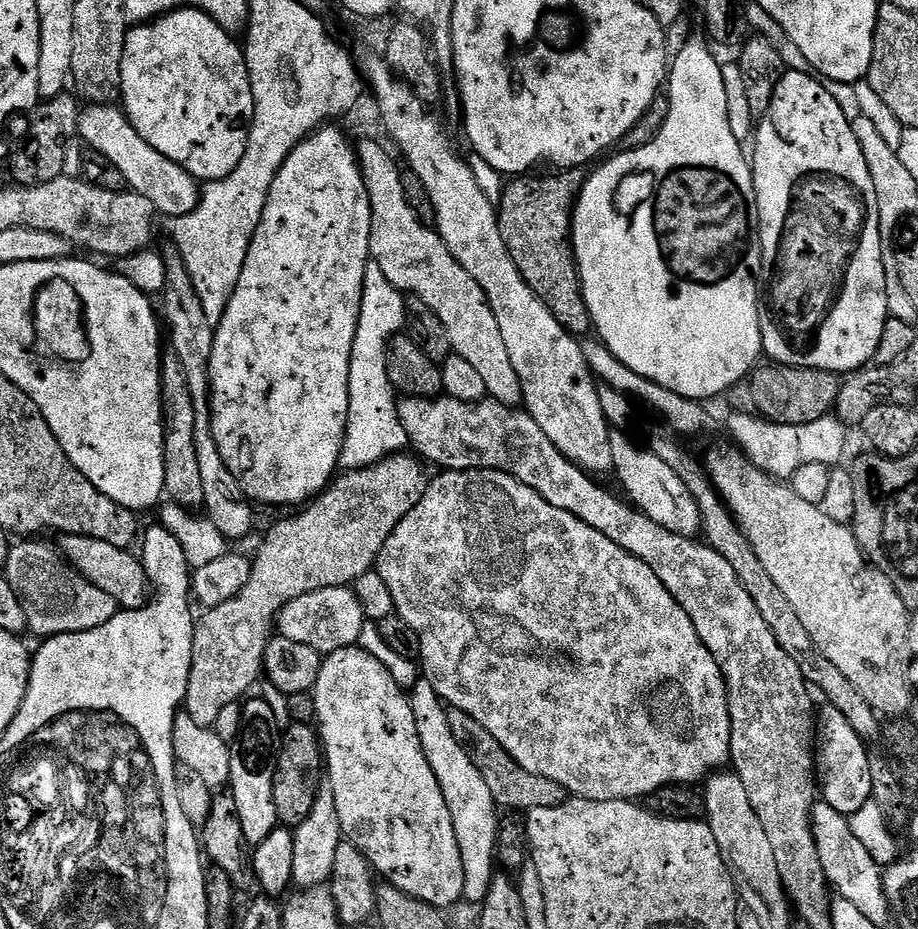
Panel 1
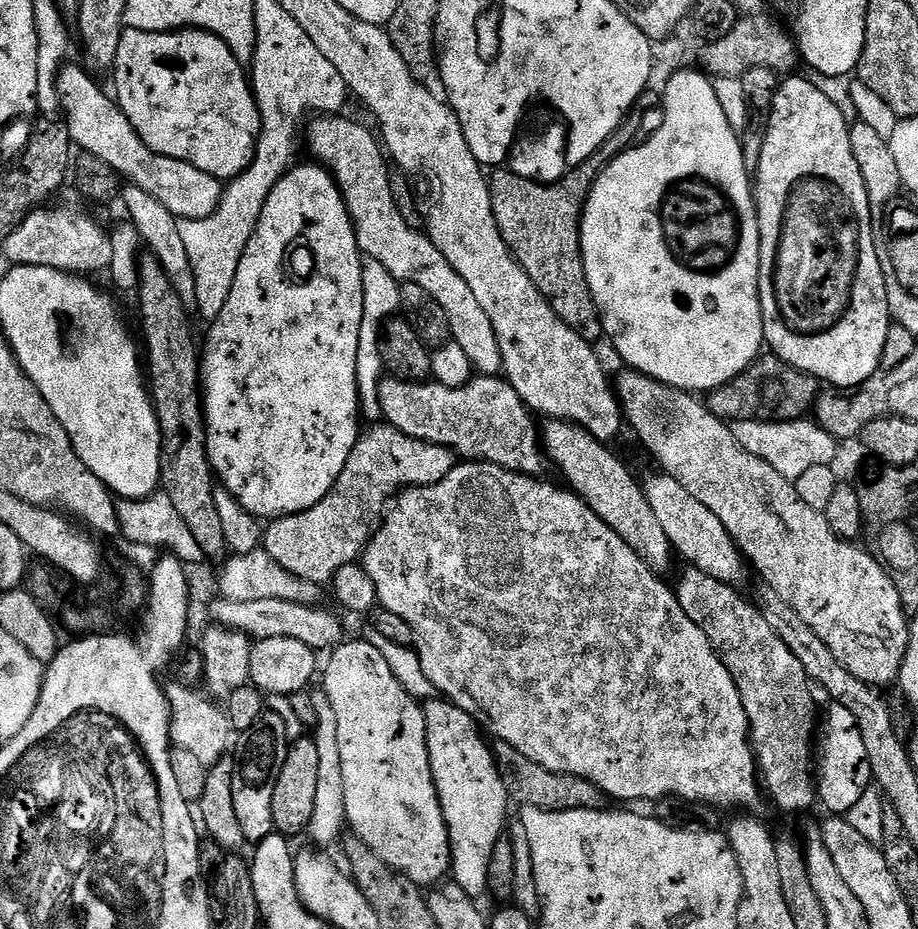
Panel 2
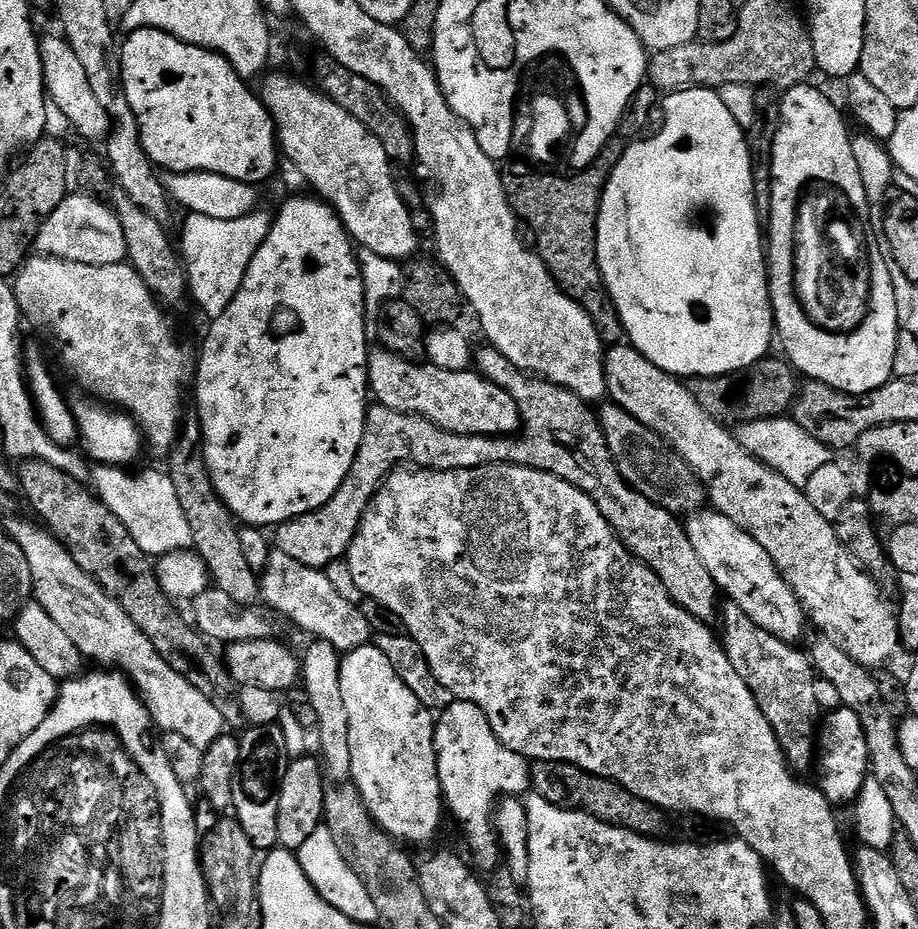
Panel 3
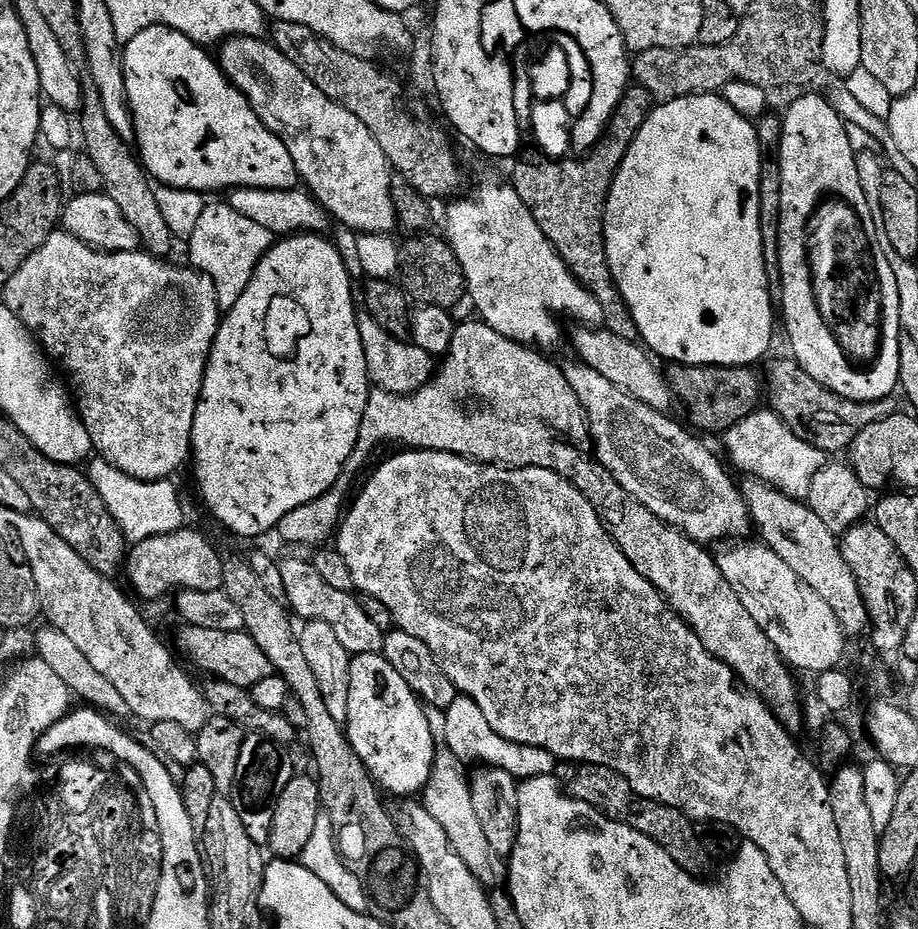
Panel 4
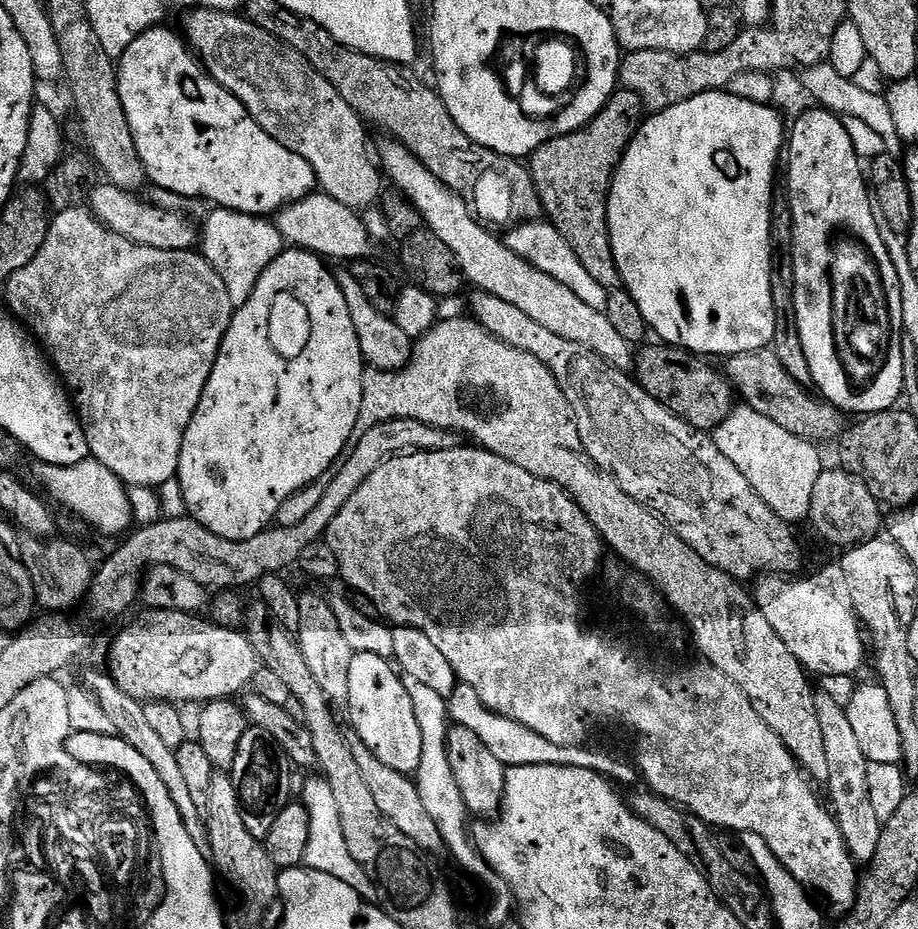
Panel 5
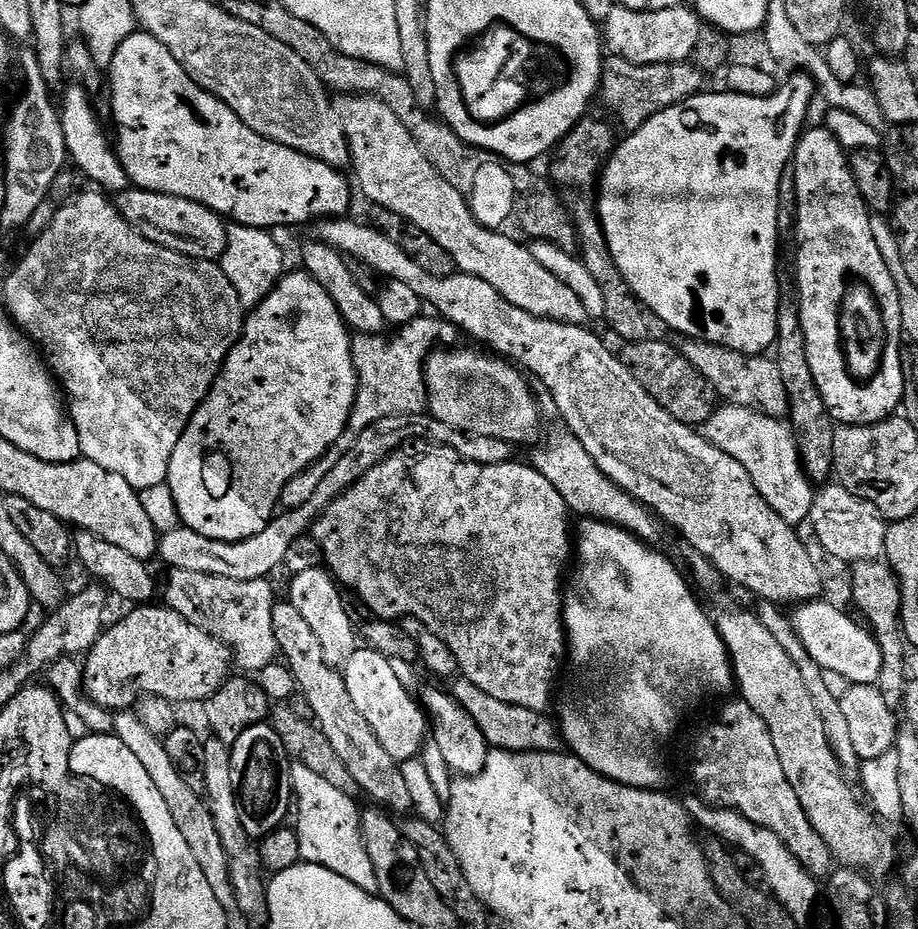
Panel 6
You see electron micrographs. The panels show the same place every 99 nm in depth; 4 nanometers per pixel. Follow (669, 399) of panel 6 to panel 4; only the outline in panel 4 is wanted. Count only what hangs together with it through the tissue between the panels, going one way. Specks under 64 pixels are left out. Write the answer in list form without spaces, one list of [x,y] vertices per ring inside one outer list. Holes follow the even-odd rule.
[[[674,364],[666,368],[666,379],[672,390],[673,397],[688,411],[692,419],[691,427],[704,432],[729,432],[742,418],[750,418],[750,414],[758,411],[766,388],[762,376],[752,366],[727,368],[721,364]]]

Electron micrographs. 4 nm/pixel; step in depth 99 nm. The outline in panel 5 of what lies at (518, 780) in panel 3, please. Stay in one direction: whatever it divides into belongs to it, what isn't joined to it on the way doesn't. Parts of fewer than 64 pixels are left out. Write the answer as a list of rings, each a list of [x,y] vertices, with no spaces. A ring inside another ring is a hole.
[[[458,683],[452,696],[447,698],[448,715],[453,725],[474,730],[486,746],[490,746],[490,751],[494,758],[501,760],[508,768],[514,766],[574,766],[582,770],[594,770],[598,774],[608,777],[617,785],[632,784],[638,780],[638,772],[631,763],[619,760],[616,756],[607,756],[604,752],[591,752],[591,747],[574,748],[572,746],[554,746],[547,738],[542,738],[542,734],[534,734],[526,726],[514,722],[505,716],[499,716],[497,712],[492,712],[484,703],[482,698],[470,686]]]

